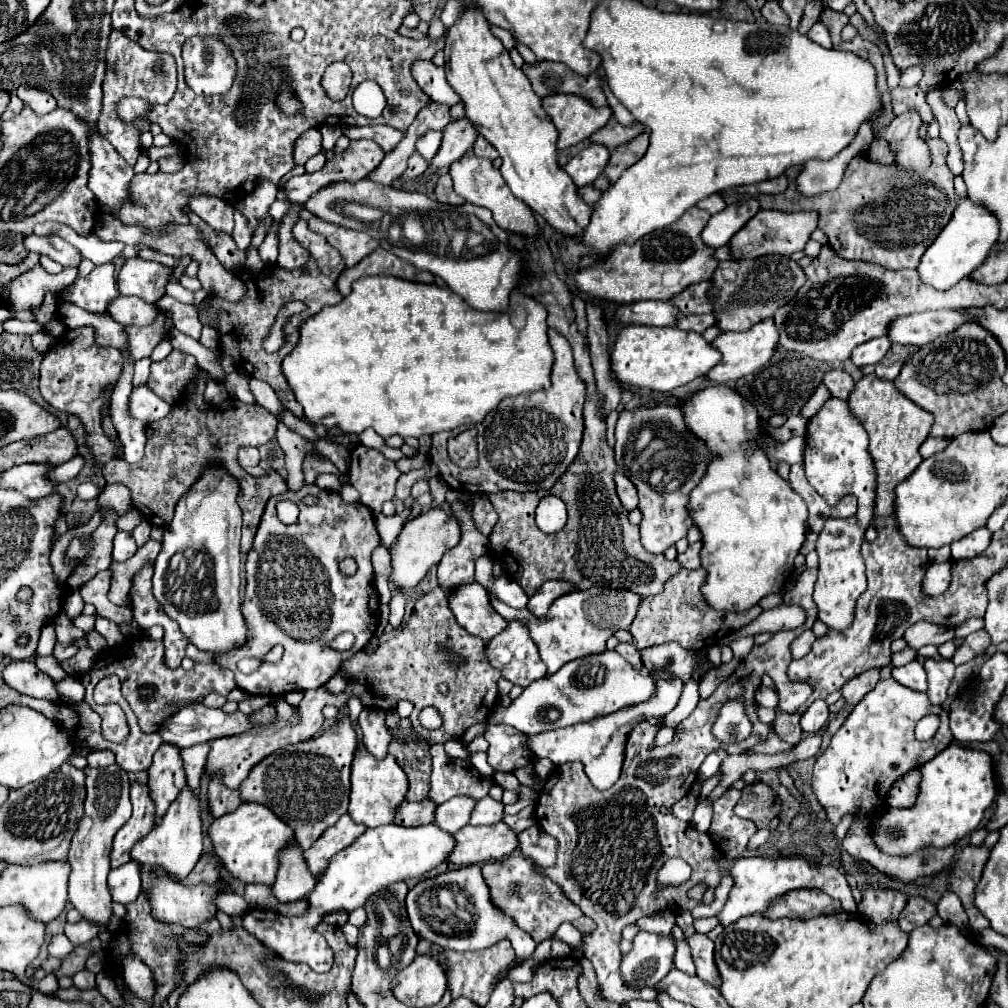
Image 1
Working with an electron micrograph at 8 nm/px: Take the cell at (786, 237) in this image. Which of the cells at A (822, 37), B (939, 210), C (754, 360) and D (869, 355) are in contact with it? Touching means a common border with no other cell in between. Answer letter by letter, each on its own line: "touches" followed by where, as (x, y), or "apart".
A: apart
B: touches (794, 211)
C: apart
D: apart

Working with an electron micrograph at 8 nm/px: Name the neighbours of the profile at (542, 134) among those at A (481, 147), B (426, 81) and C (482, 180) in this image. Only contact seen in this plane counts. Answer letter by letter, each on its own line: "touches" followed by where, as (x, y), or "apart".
A: touches (490, 143)
B: touches (449, 84)
C: touches (513, 192)

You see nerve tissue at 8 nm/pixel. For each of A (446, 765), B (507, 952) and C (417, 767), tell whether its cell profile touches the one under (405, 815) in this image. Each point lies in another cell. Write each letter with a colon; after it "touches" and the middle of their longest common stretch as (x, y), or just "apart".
A: touches (431, 802)
B: apart
C: touches (415, 801)

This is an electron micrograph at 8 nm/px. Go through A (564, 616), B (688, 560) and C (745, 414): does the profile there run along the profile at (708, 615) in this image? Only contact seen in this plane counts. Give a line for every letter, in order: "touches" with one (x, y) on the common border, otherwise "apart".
A: touches (636, 612)
B: touches (691, 569)
C: touches (708, 600)

